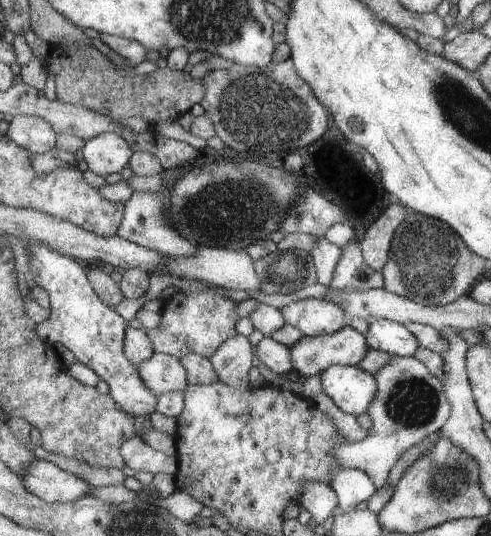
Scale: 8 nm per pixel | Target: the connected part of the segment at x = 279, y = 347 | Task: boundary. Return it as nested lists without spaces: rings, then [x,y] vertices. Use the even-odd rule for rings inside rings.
[[[266,335],[253,347],[255,349],[252,356],[255,356],[272,373],[296,377],[292,363],[292,352],[287,345]]]

